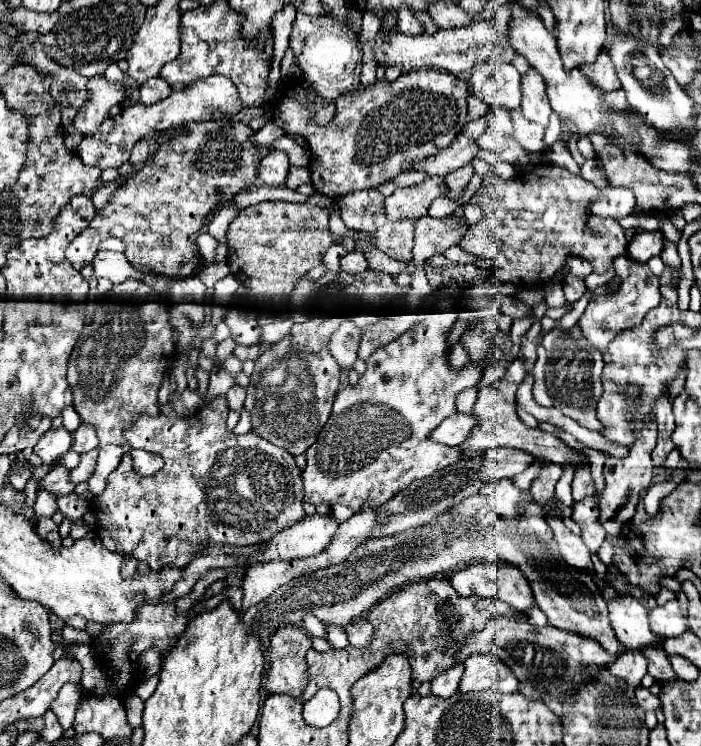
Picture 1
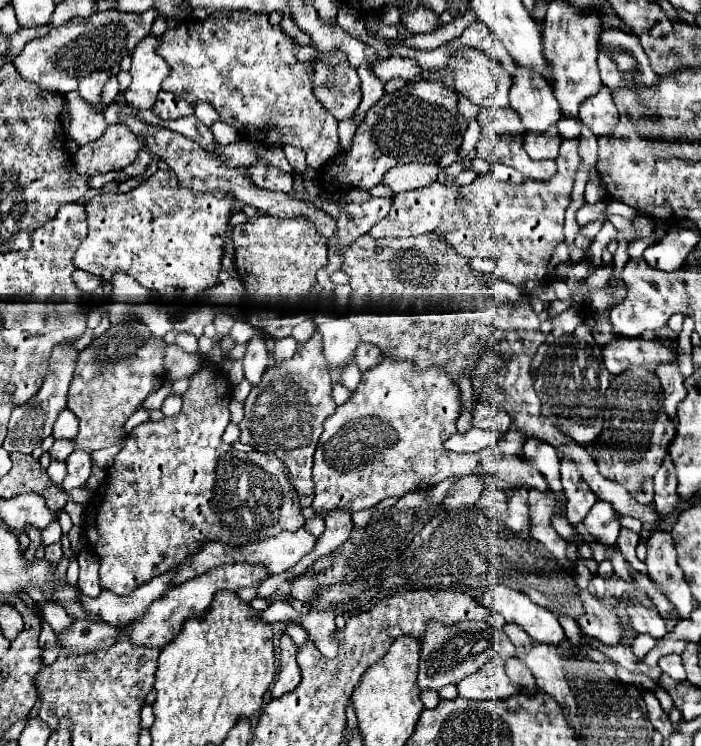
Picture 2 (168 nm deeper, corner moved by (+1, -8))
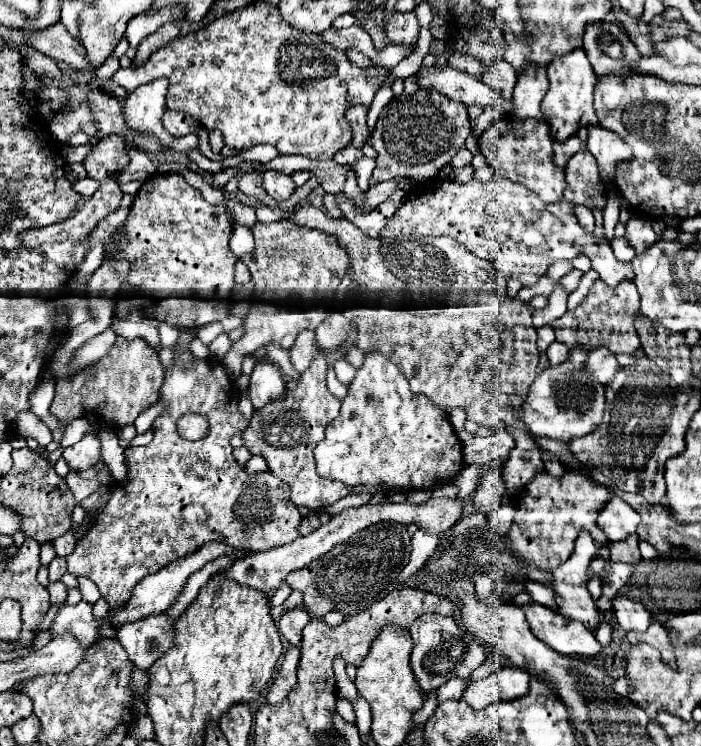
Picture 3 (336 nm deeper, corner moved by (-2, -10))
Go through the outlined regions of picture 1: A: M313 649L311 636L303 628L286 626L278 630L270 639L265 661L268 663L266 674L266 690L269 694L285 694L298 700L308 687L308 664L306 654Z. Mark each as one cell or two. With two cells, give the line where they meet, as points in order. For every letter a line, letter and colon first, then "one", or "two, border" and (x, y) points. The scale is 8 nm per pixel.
A: one

